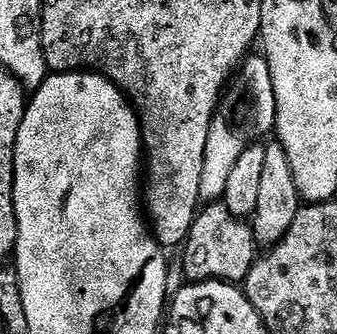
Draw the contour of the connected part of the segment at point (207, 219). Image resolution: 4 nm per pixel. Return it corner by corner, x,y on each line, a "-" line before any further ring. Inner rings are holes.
210,203
199,208
186,244
181,246
181,253
182,275
187,282
226,281
241,286
260,256
260,246
254,240
253,228
243,218
232,215
226,205

